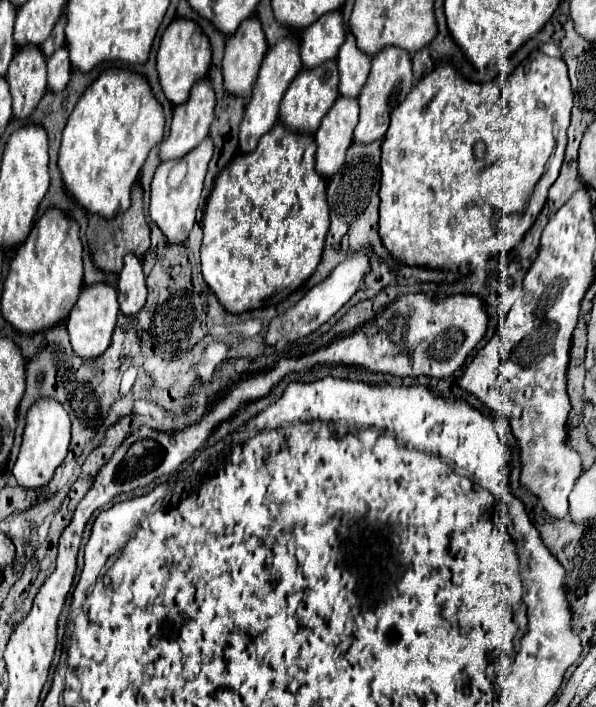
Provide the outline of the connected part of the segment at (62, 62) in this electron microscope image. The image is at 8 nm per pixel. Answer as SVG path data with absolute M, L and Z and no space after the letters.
M62 46L58 48L52 56L48 56L48 88L52 92L62 92L70 80L70 56L68 48Z

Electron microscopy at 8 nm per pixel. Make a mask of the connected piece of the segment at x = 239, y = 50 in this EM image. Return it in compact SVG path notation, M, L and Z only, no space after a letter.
M250 16L240 24L236 34L226 40L226 52L222 62L224 88L232 94L250 96L256 82L262 58L268 50L268 42L258 16Z

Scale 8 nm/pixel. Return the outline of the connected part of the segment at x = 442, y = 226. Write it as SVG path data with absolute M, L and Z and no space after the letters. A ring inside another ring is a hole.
M534 50L528 60L524 60L520 66L516 66L514 72L510 72L504 80L492 80L486 84L474 84L466 80L452 62L442 60L434 66L430 74L426 74L406 96L404 104L392 110L392 124L386 132L384 144L382 144L382 182L380 182L380 236L384 240L384 246L392 252L396 260L404 260L410 266L430 266L430 268L444 268L450 266L462 266L462 264L480 264L488 260L494 254L508 252L516 242L522 240L522 236L530 230L534 218L540 214L548 190L558 178L558 170L564 160L564 148L566 148L566 130L570 124L570 110L572 110L574 94L570 90L570 78L568 70L562 58L550 58L540 50ZM484 142L486 152L482 158L474 156L474 144Z

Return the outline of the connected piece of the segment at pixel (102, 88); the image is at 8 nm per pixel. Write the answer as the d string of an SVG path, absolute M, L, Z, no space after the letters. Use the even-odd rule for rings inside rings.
M108 70L94 80L62 132L58 168L66 190L90 214L114 218L130 204L130 186L136 182L148 152L164 140L164 112L148 80L130 70Z

